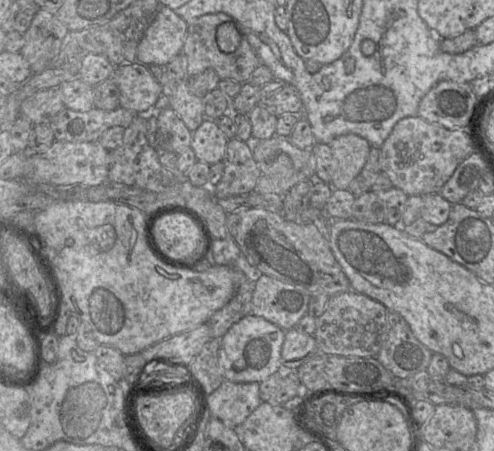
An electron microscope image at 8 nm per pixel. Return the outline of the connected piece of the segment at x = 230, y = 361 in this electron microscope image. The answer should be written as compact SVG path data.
M251 313L234 323L220 339L219 366L223 378L237 383L261 383L280 371L284 336L284 330Z

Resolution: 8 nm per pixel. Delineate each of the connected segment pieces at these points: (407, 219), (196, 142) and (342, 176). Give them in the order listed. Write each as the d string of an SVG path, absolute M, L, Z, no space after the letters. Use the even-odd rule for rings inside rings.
M438 194L409 196L401 222L403 227L410 225L418 218L425 222L440 226L450 215L452 204Z
M205 119L192 133L190 148L197 161L213 165L223 161L228 140L217 121Z
M355 134L340 135L328 145L333 156L330 185L334 190L347 190L352 180L363 169L371 145Z

